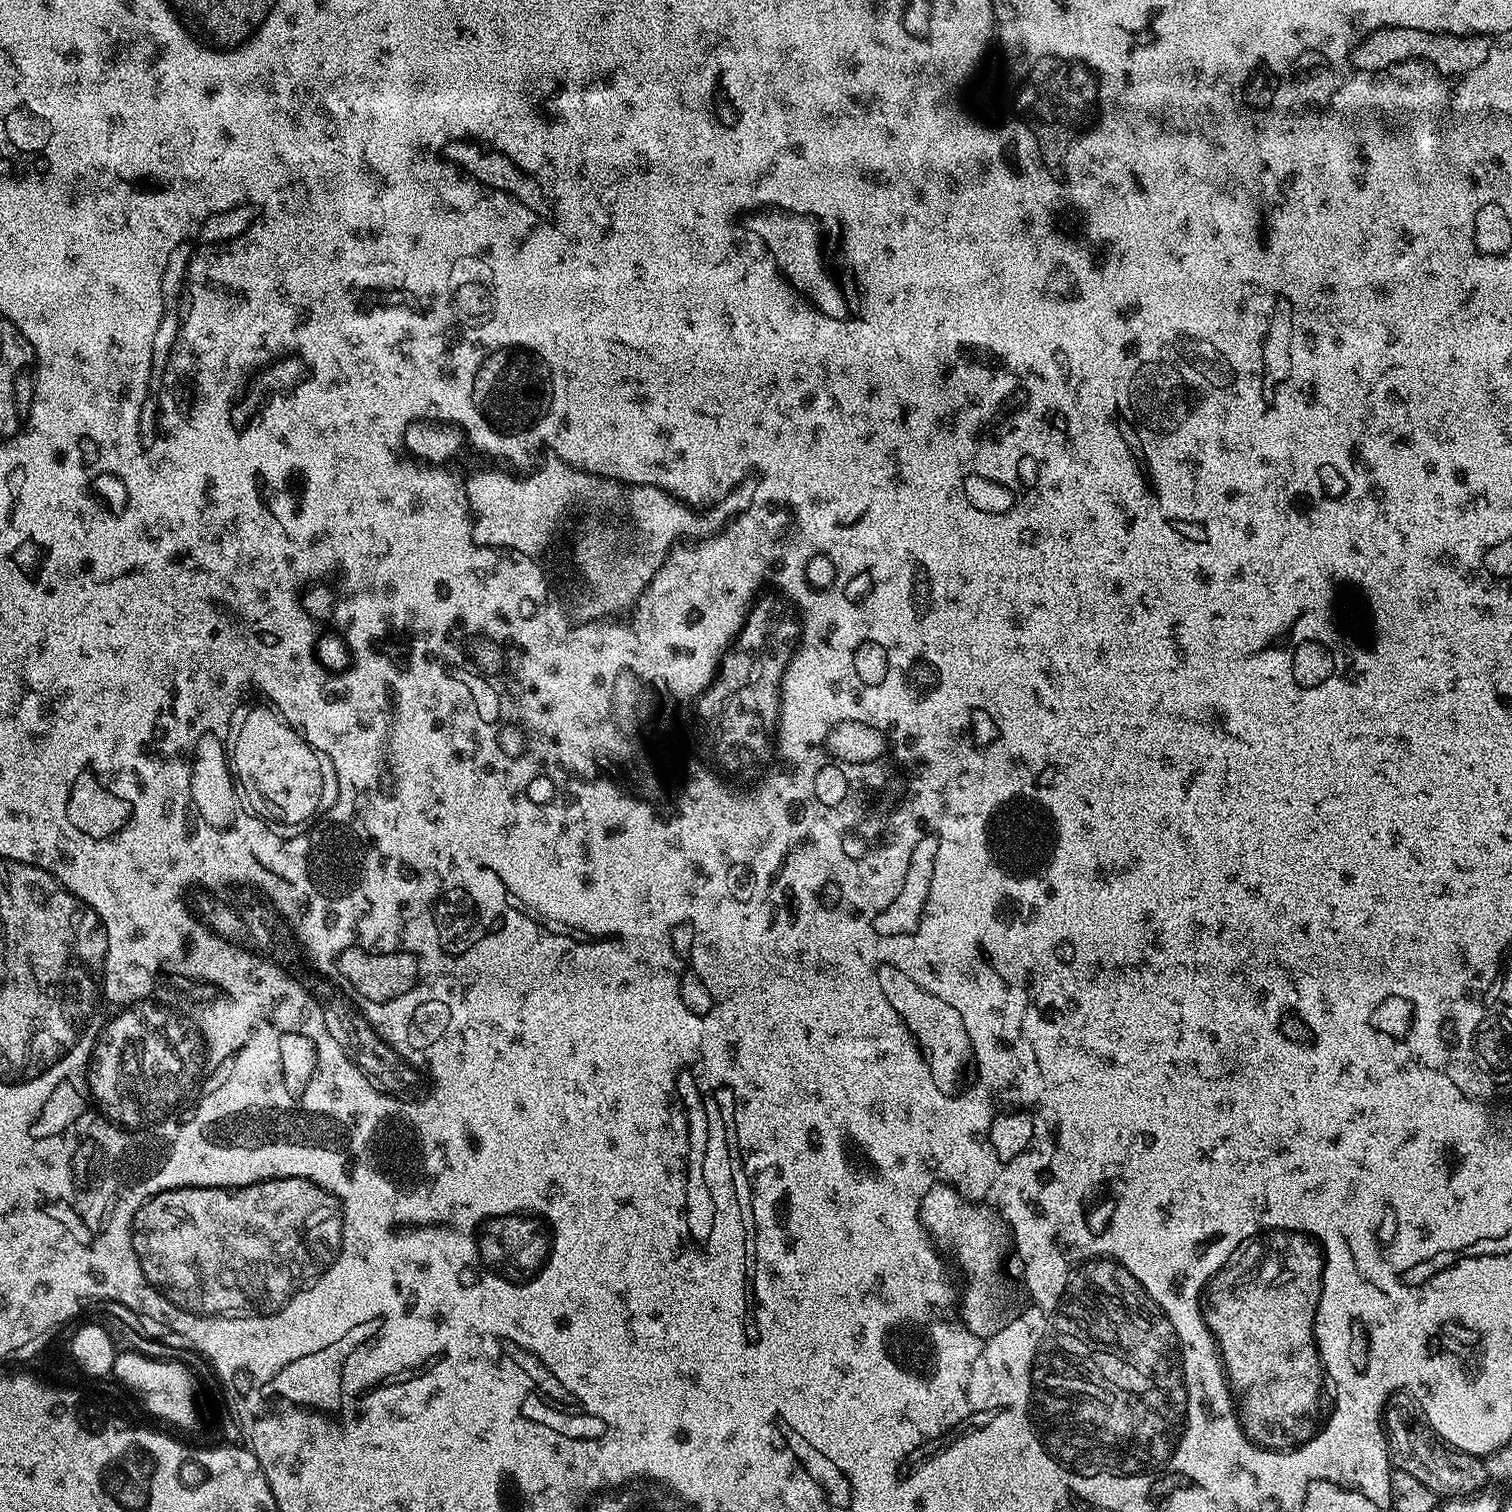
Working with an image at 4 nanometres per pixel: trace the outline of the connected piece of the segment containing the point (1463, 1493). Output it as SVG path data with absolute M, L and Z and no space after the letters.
M1400 1408L1387 1409L1386 1435L1391 1467L1412 1474L1440 1498L1468 1498L1489 1483L1488 1471L1481 1457L1471 1456L1444 1443L1423 1419L1411 1420Z

